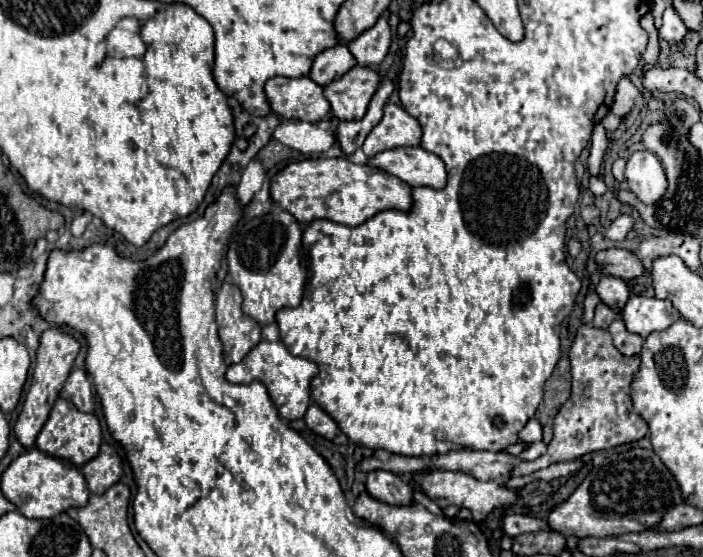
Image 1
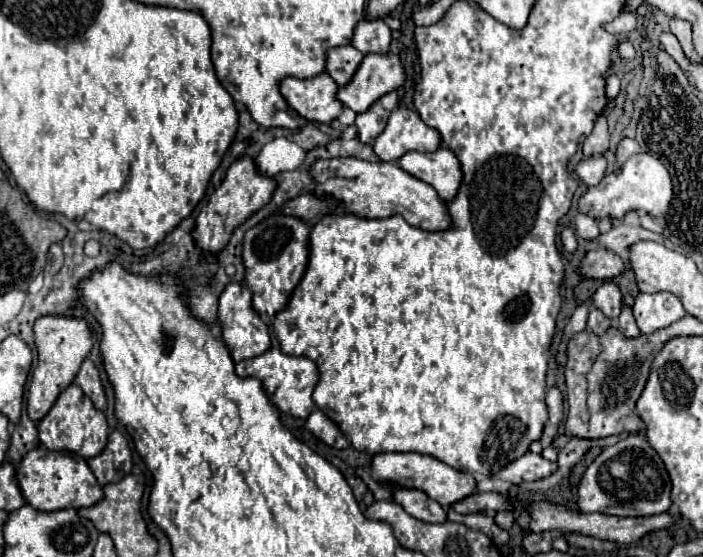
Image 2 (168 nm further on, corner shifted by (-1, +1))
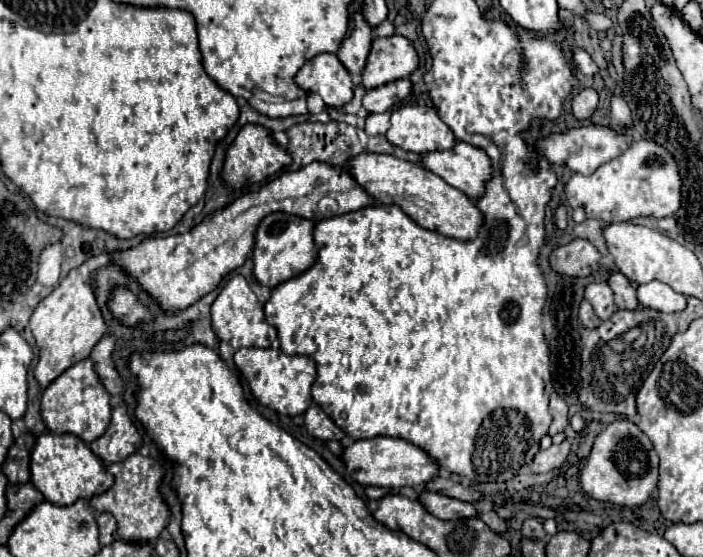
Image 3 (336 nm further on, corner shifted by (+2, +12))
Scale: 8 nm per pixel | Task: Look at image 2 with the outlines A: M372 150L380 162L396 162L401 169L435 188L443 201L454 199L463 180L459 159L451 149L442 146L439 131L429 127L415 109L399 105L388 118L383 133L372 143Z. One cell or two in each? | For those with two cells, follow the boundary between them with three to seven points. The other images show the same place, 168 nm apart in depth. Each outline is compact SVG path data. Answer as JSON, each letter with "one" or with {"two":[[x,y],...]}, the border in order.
{"A":{"two":[[442,146],[432,151],[420,152],[410,150],[405,152],[396,162]]}}

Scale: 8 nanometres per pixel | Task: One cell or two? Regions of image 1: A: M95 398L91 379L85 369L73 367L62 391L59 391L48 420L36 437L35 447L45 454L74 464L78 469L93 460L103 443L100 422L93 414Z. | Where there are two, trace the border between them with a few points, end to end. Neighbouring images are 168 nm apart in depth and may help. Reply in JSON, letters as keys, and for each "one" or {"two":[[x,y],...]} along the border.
{"A":{"two":[[59,397],[67,399],[81,411],[92,413]]}}

